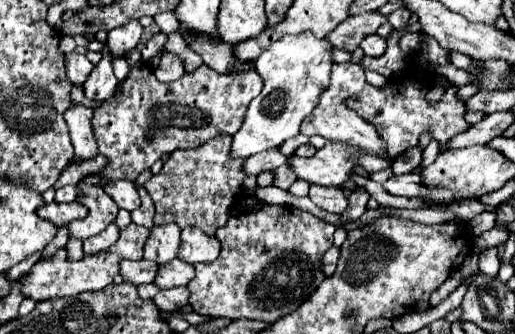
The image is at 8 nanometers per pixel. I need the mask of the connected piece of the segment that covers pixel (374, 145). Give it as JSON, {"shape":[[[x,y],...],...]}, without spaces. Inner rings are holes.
{"shape":[[[336,63],[332,67],[332,79],[330,79],[330,87],[320,95],[320,103],[318,107],[312,111],[310,117],[304,119],[300,133],[306,137],[312,135],[320,135],[324,139],[332,139],[332,141],[344,141],[350,145],[360,147],[362,151],[366,151],[368,155],[378,155],[384,157],[384,141],[378,137],[376,129],[372,129],[370,123],[366,123],[362,117],[356,115],[356,111],[352,111],[350,107],[346,107],[346,99],[358,91],[362,91],[362,87],[366,85],[364,79],[364,71],[360,65],[354,63]]]}

